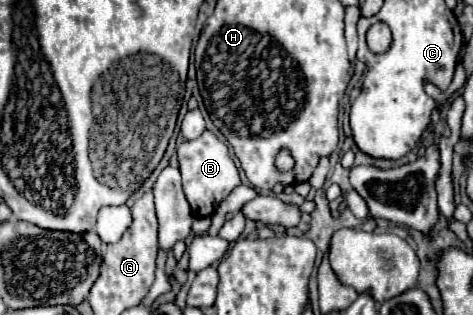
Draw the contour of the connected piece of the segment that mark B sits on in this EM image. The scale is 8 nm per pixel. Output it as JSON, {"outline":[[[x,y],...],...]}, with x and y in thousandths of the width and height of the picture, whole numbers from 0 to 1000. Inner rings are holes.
{"outline":[[[431,416],[410,448],[389,448],[376,467],[376,511],[385,549],[385,600],[414,689],[444,689],[461,663],[469,632],[478,632],[486,606],[507,587],[507,556],[482,467],[444,416]]]}

